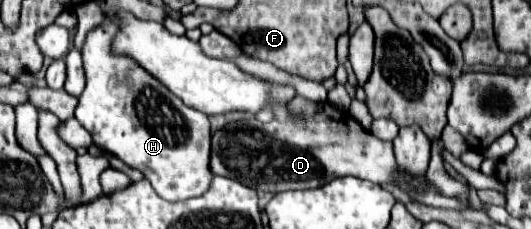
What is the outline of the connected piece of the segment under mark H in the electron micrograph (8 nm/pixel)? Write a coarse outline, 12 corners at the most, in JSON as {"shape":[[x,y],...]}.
{"shape":[[104,21],[76,119],[162,199],[210,189],[210,121]]}

